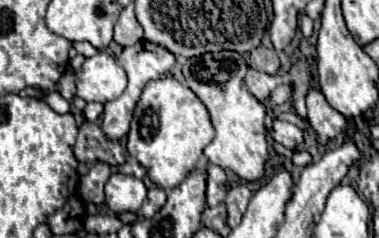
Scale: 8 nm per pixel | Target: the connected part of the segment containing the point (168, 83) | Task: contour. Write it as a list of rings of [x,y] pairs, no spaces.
[[[163,77],[151,81],[141,93],[129,129],[127,151],[139,161],[141,167],[145,167],[155,185],[173,189],[195,169],[205,145],[209,145],[213,135],[215,129],[211,125],[209,111],[199,97],[177,79]]]

